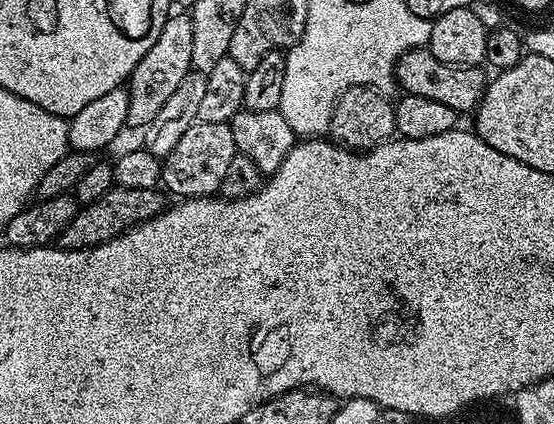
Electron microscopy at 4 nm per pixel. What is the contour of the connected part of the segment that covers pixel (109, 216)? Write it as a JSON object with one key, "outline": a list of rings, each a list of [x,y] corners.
{"outline":[[[114,185],[112,190],[103,192],[99,200],[86,202],[78,209],[77,215],[65,225],[59,239],[60,249],[89,250],[107,240],[117,238],[125,230],[130,230],[138,222],[146,222],[166,209],[166,195],[160,189],[127,188]]]}

